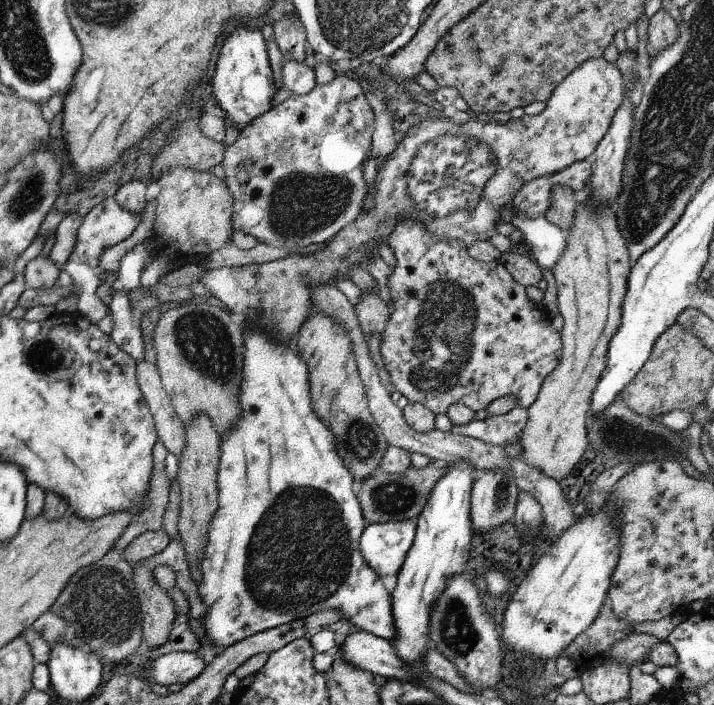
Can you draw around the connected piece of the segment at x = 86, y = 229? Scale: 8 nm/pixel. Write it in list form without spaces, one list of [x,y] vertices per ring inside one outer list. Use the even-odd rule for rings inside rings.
[[[108,197],[98,205],[94,206],[88,214],[82,218],[82,223],[77,232],[77,240],[73,250],[73,257],[78,258],[82,264],[92,268],[98,267],[101,256],[106,250],[120,242],[125,241],[136,230],[136,227],[144,217],[148,204],[140,212],[130,212],[118,204],[115,197]]]

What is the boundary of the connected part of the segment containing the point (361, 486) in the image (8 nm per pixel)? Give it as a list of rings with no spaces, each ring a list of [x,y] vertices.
[[[430,460],[426,468],[410,466],[403,473],[388,474],[381,469],[376,470],[368,478],[361,480],[357,486],[356,493],[365,520],[371,524],[416,519],[428,504],[434,485],[448,474],[448,469],[440,461]]]

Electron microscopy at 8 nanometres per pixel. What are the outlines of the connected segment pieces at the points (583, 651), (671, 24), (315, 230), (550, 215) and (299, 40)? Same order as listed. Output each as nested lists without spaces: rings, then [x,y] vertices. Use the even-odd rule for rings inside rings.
[[[606,592],[606,600],[598,612],[596,620],[572,640],[570,646],[566,646],[566,650],[560,654],[570,658],[577,666],[577,670],[581,675],[590,667],[600,666],[600,664],[608,664],[608,662],[616,662],[620,666],[632,666],[622,664],[614,658],[614,654],[610,656],[610,648],[614,650],[614,644],[618,640],[622,640],[624,636],[628,636],[632,630],[633,625],[626,620],[620,620],[614,612],[612,612],[612,604],[609,598],[609,592]]]
[[[662,8],[649,19],[647,52],[651,58],[678,40],[676,20]]]
[[[351,75],[335,77],[328,84],[317,84],[312,92],[305,95],[292,95],[281,104],[273,106],[272,110],[262,114],[260,118],[252,120],[244,130],[239,132],[234,144],[225,146],[221,165],[225,171],[225,183],[233,196],[234,208],[231,216],[233,232],[250,234],[250,236],[254,236],[258,240],[258,243],[268,244],[268,246],[276,248],[306,248],[310,244],[329,242],[330,238],[334,238],[336,232],[340,232],[346,224],[356,220],[356,216],[360,214],[360,210],[364,206],[364,198],[366,198],[366,192],[368,192],[368,184],[364,180],[363,166],[364,162],[370,158],[370,150],[372,150],[370,122],[374,120],[374,112],[368,103],[368,99],[366,99],[365,90],[365,84],[361,83],[357,78],[352,78]]]
[[[554,186],[550,192],[550,208],[544,215],[548,222],[569,234],[576,216],[576,206],[578,202],[570,186]]]
[[[293,12],[274,24],[274,38],[285,60],[304,63],[306,59],[306,30]]]

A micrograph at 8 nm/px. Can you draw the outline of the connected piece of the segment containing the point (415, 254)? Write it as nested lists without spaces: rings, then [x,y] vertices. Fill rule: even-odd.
[[[412,212],[406,220],[404,218],[398,220],[394,232],[388,238],[388,245],[396,257],[395,268],[387,282],[393,307],[386,328],[381,334],[380,350],[384,366],[390,374],[391,382],[396,390],[406,396],[409,402],[423,404],[435,416],[447,414],[448,408],[452,404],[464,404],[476,413],[479,410],[486,409],[491,402],[503,396],[514,396],[518,400],[518,406],[521,406],[522,409],[532,406],[544,379],[554,372],[554,368],[558,366],[558,362],[562,358],[562,339],[561,331],[555,331],[552,327],[548,312],[544,312],[542,308],[538,310],[538,303],[528,298],[525,286],[516,282],[499,260],[489,262],[476,260],[470,257],[468,249],[464,248],[458,240],[446,242],[446,240],[440,240],[440,238],[434,238],[434,235],[430,236],[430,232],[426,230],[424,217],[415,212]]]

